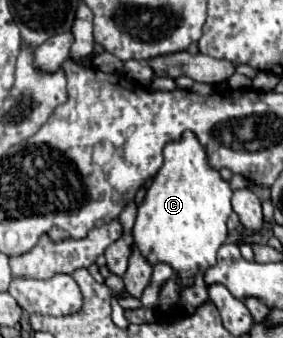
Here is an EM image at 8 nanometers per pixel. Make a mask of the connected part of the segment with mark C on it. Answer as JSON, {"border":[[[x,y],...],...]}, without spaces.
{"border":[[[184,131],[180,141],[168,141],[164,163],[152,179],[132,229],[134,243],[152,263],[168,263],[184,285],[190,285],[198,271],[216,263],[216,251],[226,241],[226,219],[232,213],[232,189],[210,167],[204,145],[192,131]]]}

